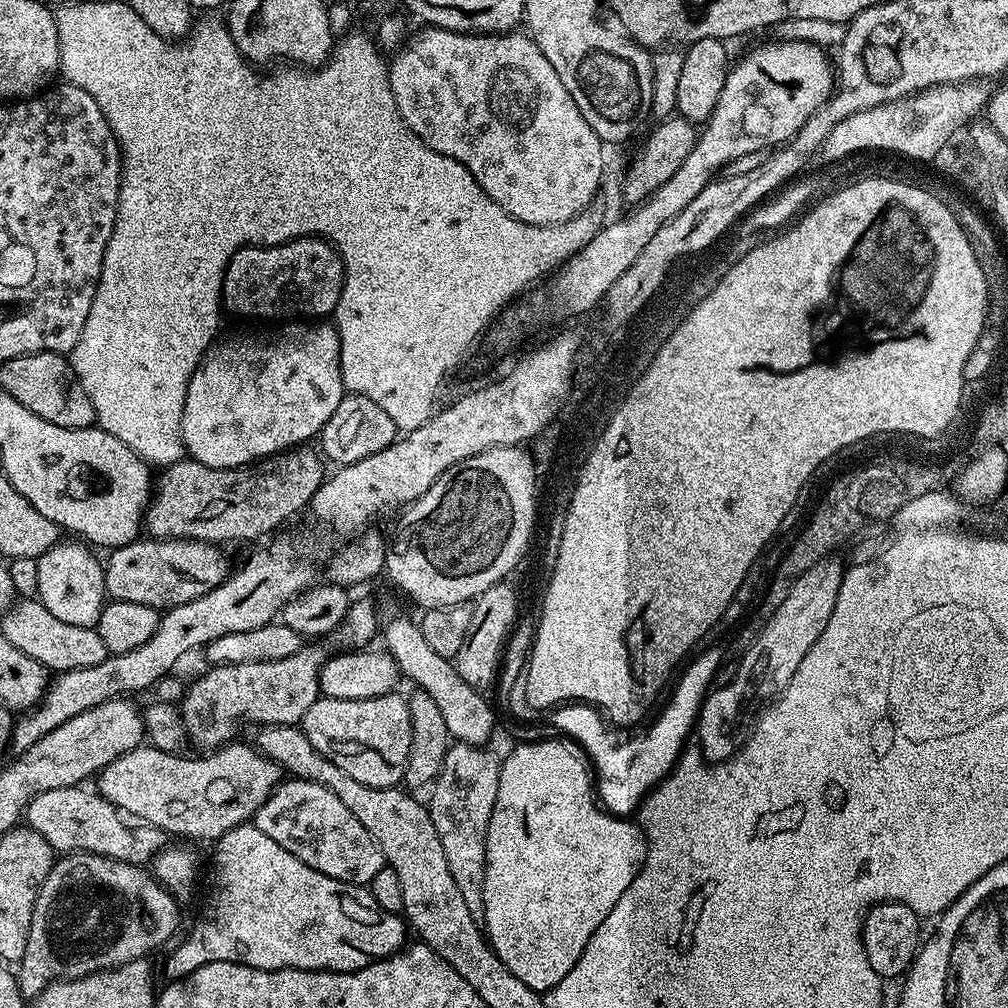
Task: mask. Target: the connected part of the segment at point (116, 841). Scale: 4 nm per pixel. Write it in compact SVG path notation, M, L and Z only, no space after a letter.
M84 786L46 790L28 804L27 827L34 829L46 842L50 842L53 853L93 852L106 858L121 860L127 864L147 865L166 844L166 833L153 824L132 822L123 824L120 809L114 807L99 791L87 792Z

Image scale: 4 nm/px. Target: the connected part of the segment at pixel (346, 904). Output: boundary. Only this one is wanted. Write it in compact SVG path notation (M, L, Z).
M255 823L239 824L234 830L222 834L220 839L215 841L213 848L216 849L212 852L212 897L209 898L208 905L205 906L204 913L200 916L200 921L193 926L192 933L185 938L184 944L178 945L173 950L172 957L166 964L171 971L169 977L173 981L184 979L189 972L194 971L198 966L206 966L210 962L218 962L219 960L245 964L251 968L297 968L307 972L357 972L370 966L375 960L385 960L387 956L393 956L395 952L405 947L405 921L397 913L382 910L382 906L378 906L378 902L374 902L374 898L368 893L367 887L347 884L338 878L330 878L326 874L306 866L306 862L294 858L294 854L290 854L290 850L282 850L282 846L278 846L278 842L274 842L274 838L262 834L262 830L258 830Z

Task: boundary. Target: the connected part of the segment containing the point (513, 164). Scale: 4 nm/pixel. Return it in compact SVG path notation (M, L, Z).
M424 26L421 29L421 32L416 32L413 36L411 33L405 39L402 47L393 55L397 56L391 57L388 65L390 90L394 90L394 102L398 102L398 114L402 114L406 126L410 126L410 130L414 130L414 134L418 134L418 138L422 138L426 146L462 162L462 166L466 166L466 170L474 174L478 186L482 186L482 190L486 190L486 194L490 194L490 198L494 198L494 202L498 202L498 206L502 206L506 214L518 218L518 222L526 222L534 226L561 224L574 218L586 208L601 191L600 179L604 176L605 145L598 138L598 134L590 130L590 122L586 122L586 118L582 118L582 110L574 106L574 98L570 98L570 90L562 86L562 78L558 78L558 70L550 66L550 62L531 36L520 30L485 34L483 32L455 32L431 26Z

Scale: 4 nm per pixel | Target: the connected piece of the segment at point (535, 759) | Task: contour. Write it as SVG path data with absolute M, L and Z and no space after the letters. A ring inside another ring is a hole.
M536 740L533 744L520 744L508 757L503 757L498 778L498 798L494 802L494 810L490 814L488 833L486 834L486 882L484 883L484 918L483 931L488 942L496 952L497 958L504 963L506 970L514 974L514 978L522 978L526 986L541 994L549 992L582 958L582 950L586 950L586 942L606 922L606 914L614 910L618 898L626 894L626 886L634 882L634 878L644 865L644 850L646 841L639 823L619 815L612 815L598 803L597 793L594 791L594 780L588 777L589 765L579 751L571 752L560 740Z

